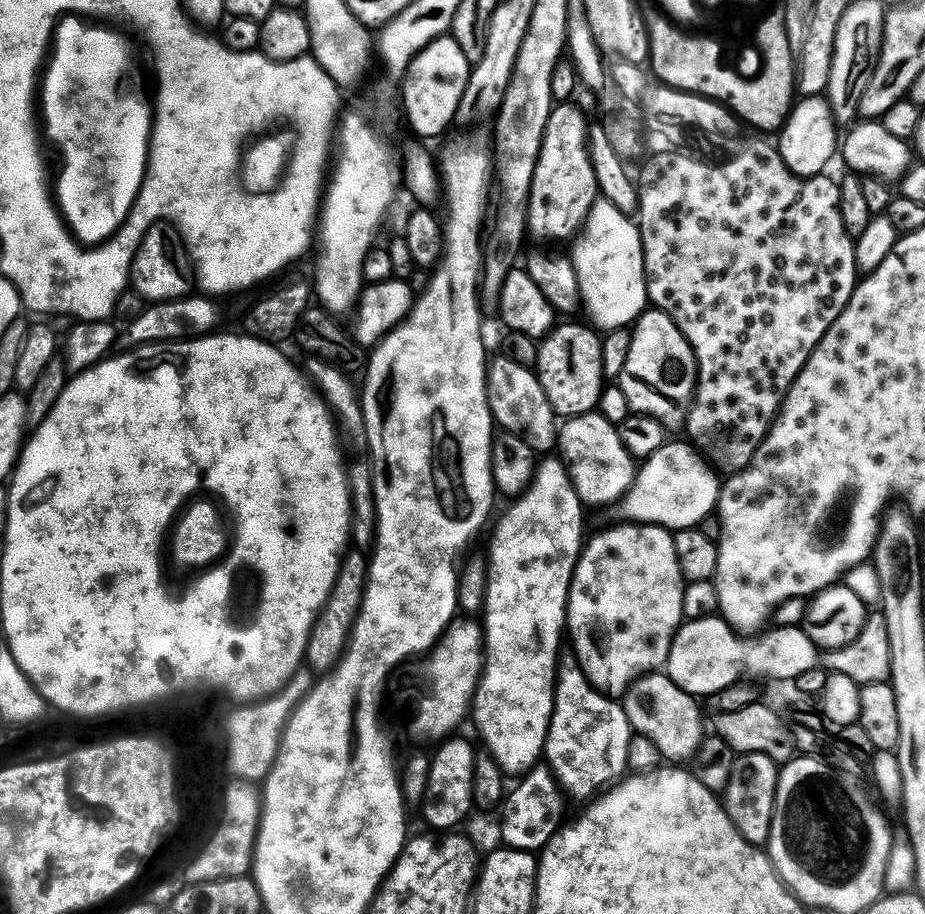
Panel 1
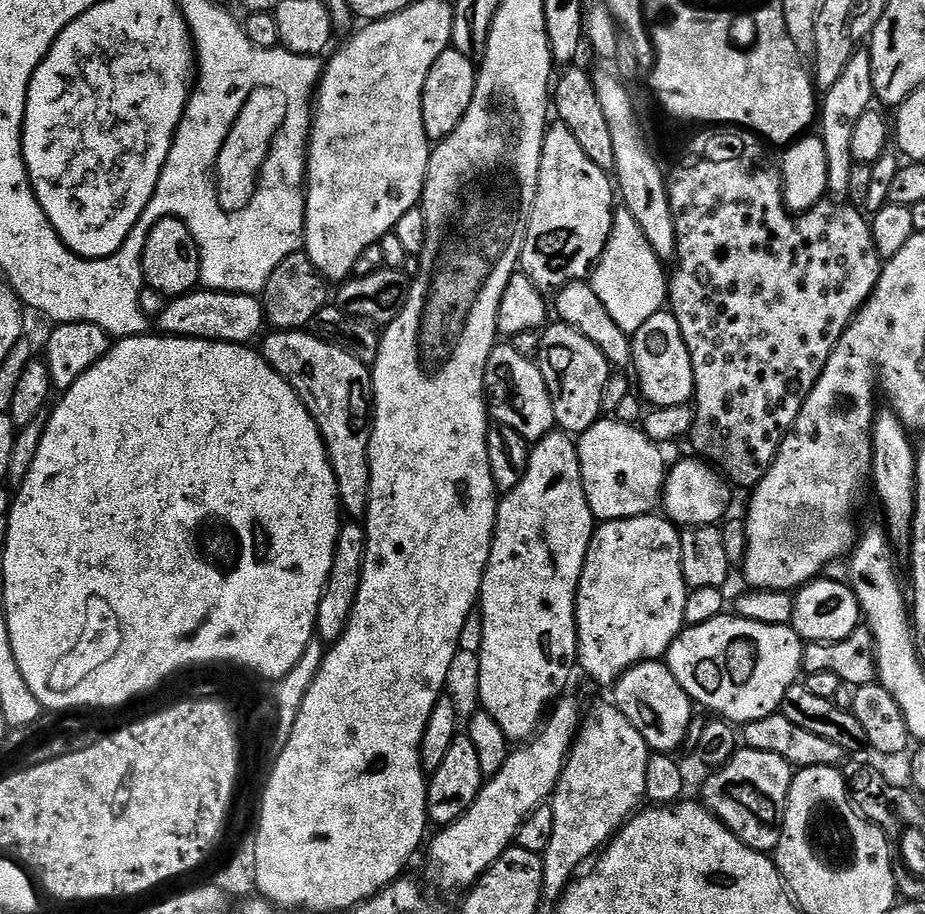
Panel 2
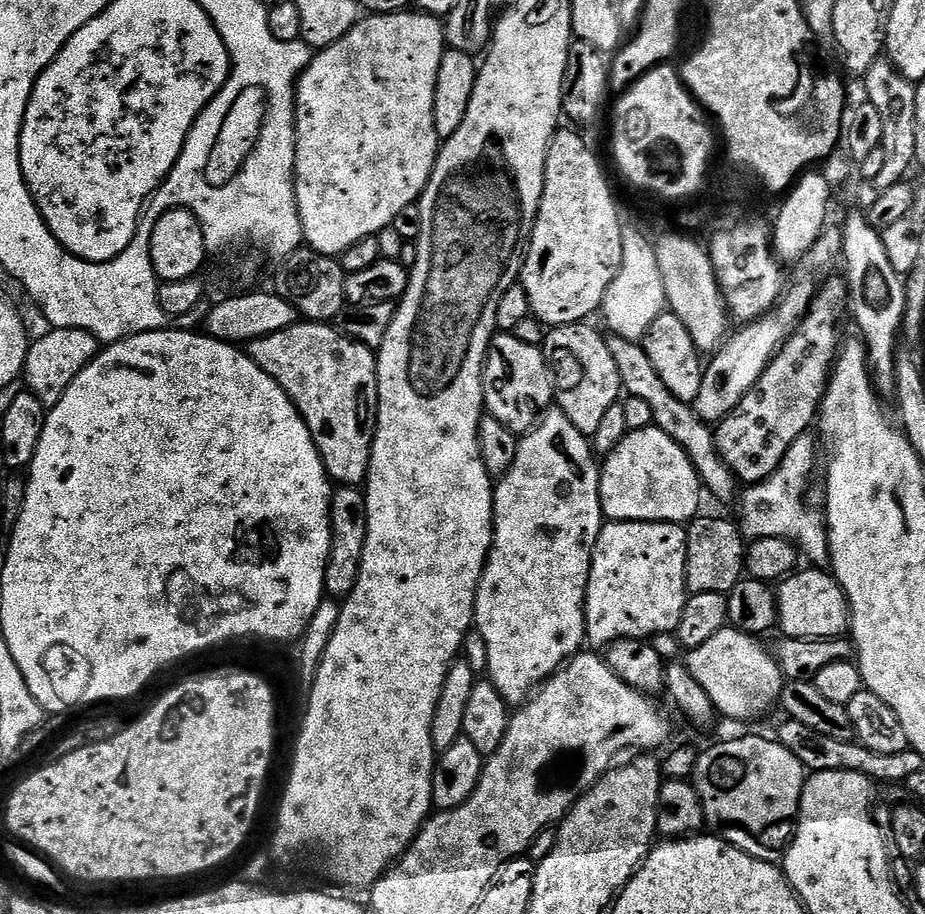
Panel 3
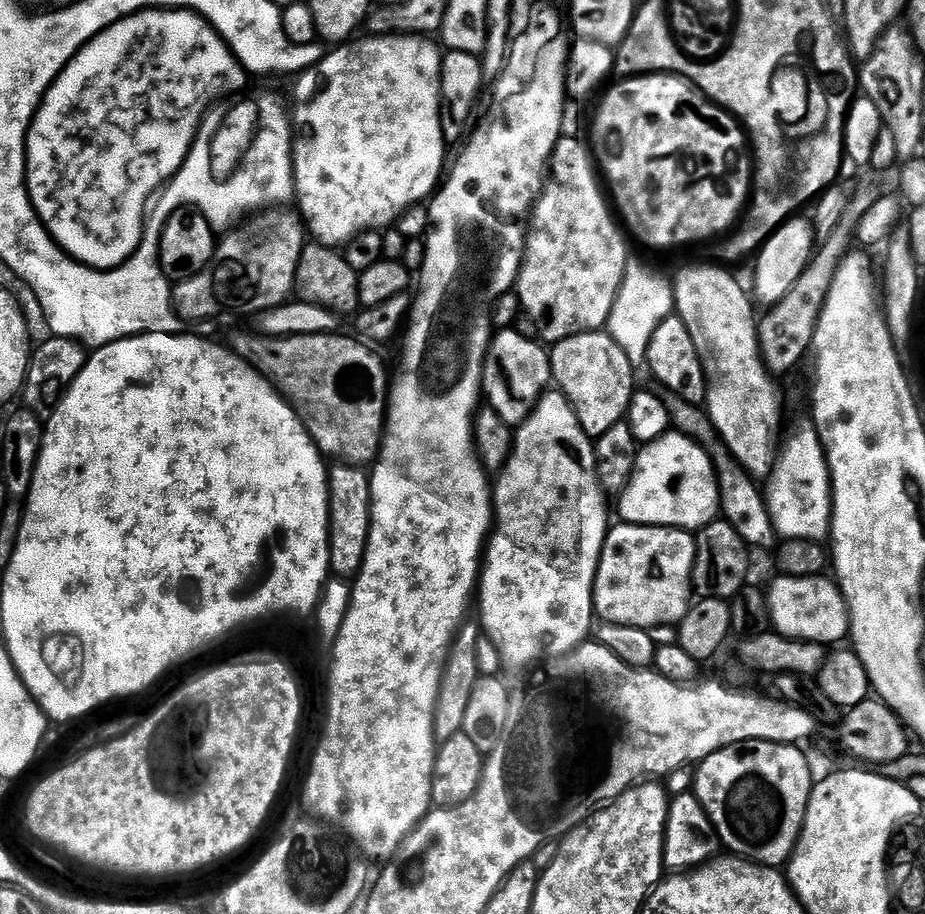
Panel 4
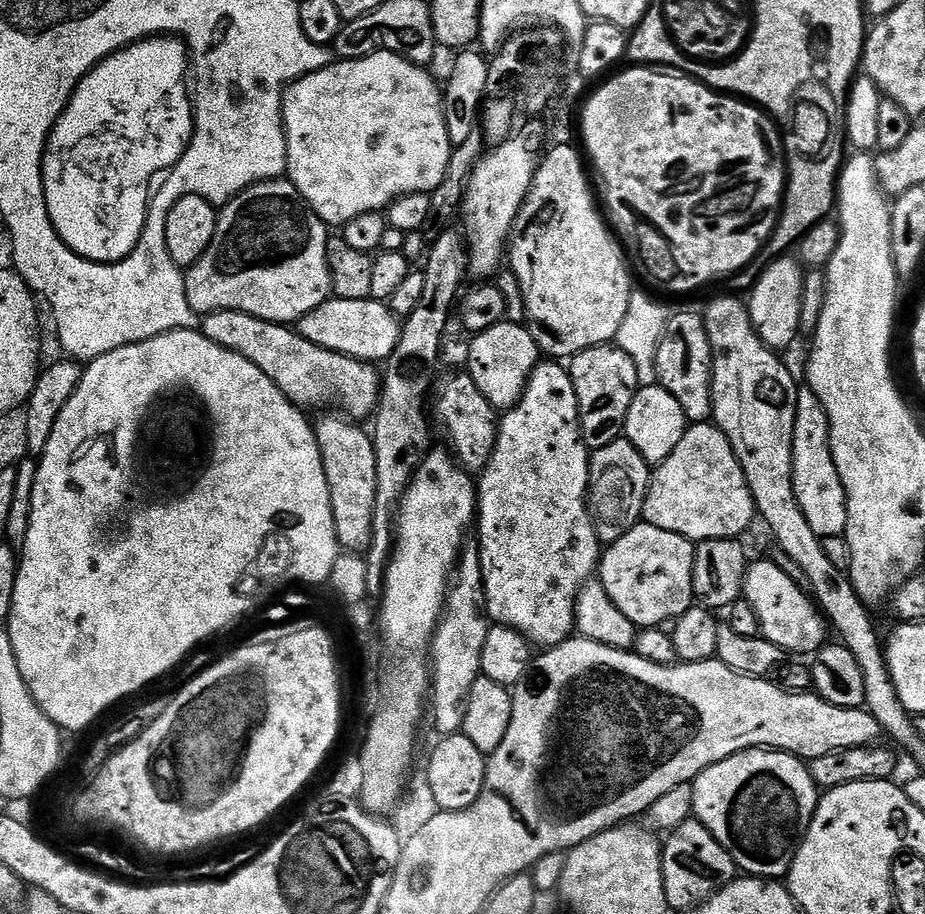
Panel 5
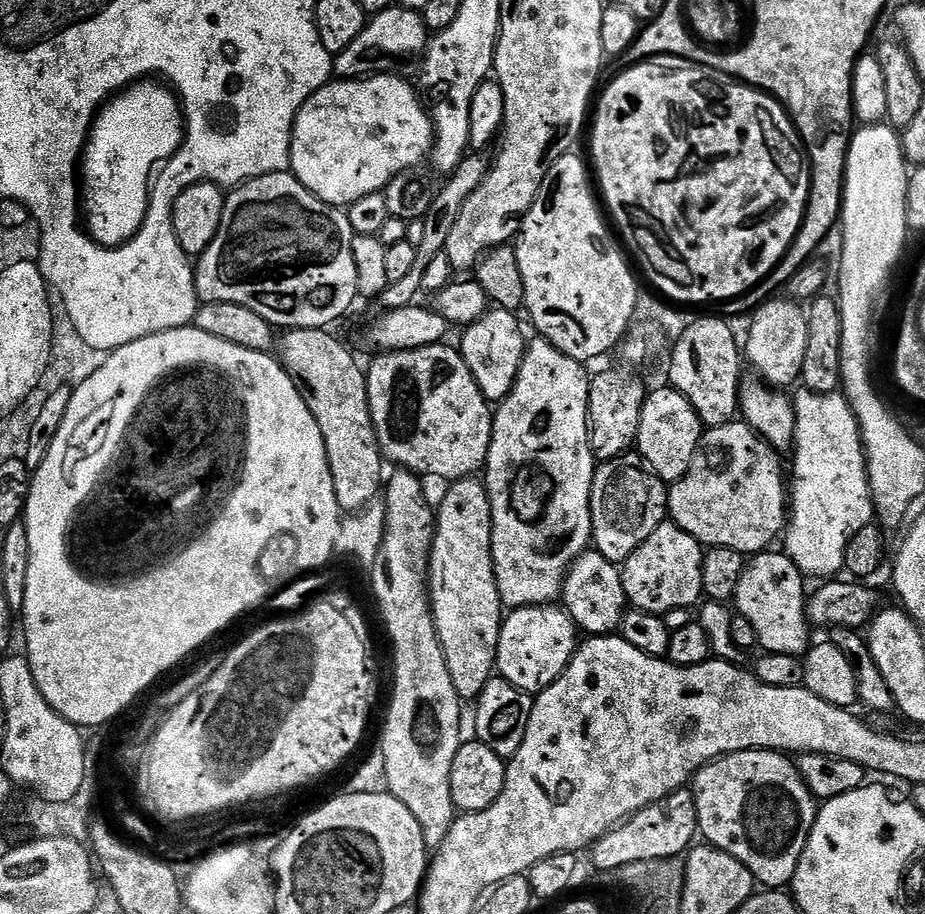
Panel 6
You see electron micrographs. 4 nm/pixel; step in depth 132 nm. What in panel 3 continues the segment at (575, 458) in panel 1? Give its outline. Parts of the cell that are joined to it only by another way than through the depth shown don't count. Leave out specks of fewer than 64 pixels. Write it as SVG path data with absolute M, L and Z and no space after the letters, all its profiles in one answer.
M655 426L651 428L638 428L629 431L623 440L603 457L602 467L600 470L600 501L604 504L604 514L612 522L663 522L666 524L687 525L689 522L697 519L700 508L700 492L702 494L702 483L696 466L692 464L691 458L687 454L686 448L666 434L662 429Z

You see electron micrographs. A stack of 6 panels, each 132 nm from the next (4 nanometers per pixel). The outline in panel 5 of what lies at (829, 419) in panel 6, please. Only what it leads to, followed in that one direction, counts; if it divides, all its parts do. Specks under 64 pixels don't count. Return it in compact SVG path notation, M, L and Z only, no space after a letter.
M807 386L801 387L796 394L796 417L794 418L794 494L798 498L798 506L802 506L802 514L806 514L806 522L810 522L810 530L820 537L843 536L848 525L848 503L846 490L842 486L842 478L838 478L838 466L834 466L834 458L830 450L830 426L828 415L822 402Z

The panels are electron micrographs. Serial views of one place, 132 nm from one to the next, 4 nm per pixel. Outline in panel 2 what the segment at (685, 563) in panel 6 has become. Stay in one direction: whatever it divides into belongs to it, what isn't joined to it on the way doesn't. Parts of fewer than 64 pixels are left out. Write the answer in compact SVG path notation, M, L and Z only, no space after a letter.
M656 515L609 520L592 533L576 591L576 659L578 668L596 684L615 685L635 664L664 658L668 647L686 627L684 615L690 589L682 574L681 529L663 515Z

